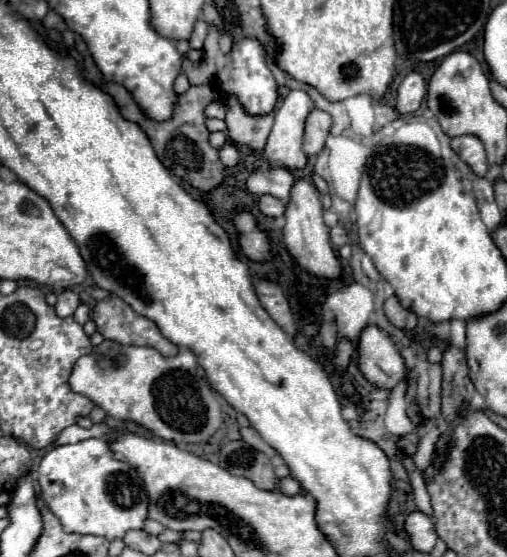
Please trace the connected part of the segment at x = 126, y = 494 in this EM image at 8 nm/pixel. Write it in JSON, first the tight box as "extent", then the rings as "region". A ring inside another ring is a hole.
{"extent":[39,438,147,540],"region":[[[89,438],[77,444],[55,446],[39,464],[39,488],[65,532],[97,534],[107,540],[121,538],[131,528],[143,528],[147,518],[147,492],[143,480],[127,462],[113,458],[105,440]]]}

